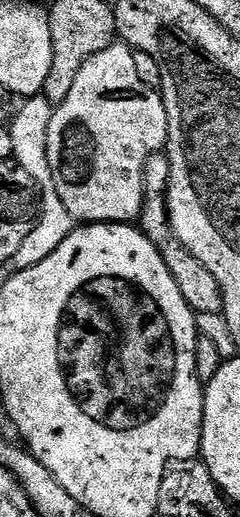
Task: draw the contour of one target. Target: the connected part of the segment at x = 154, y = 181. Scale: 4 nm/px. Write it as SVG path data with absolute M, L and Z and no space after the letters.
M164 153L153 155L145 162L145 200L143 201L143 209L141 210L141 218L139 220L139 229L151 241L151 245L155 245L155 249L159 249L159 257L163 257L163 261L167 265L167 269L171 269L171 277L175 277L175 285L179 285L179 293L183 293L183 301L187 301L187 305L197 315L203 313L215 313L220 315L223 312L223 293L219 289L219 281L215 281L215 273L210 273L203 266L203 261L199 261L195 257L191 257L191 249L187 249L183 245L183 241L179 241L179 237L175 237L175 229L169 220L169 182L171 181L171 165L169 157Z

